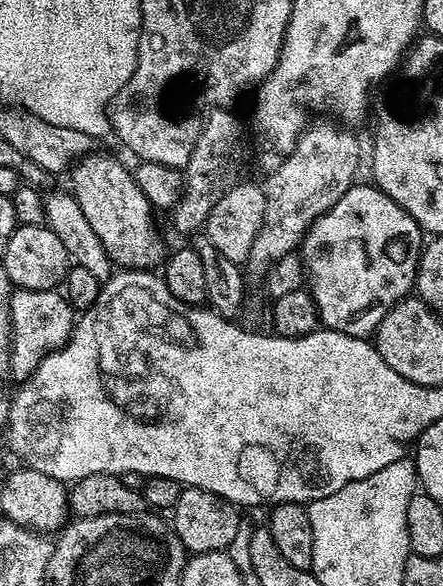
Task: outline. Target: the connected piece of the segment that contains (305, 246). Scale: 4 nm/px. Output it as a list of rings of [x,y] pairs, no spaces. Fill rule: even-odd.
[[[373,184],[350,187],[326,214],[322,214],[302,238],[300,257],[308,289],[318,306],[321,325],[327,330],[344,332],[353,338],[369,339],[380,320],[397,302],[415,289],[418,257],[422,255],[424,231],[418,221]]]

